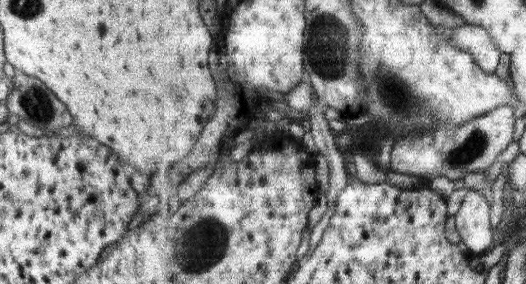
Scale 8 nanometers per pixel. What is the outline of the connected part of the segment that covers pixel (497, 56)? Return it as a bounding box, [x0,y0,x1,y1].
[452,23,505,73]

